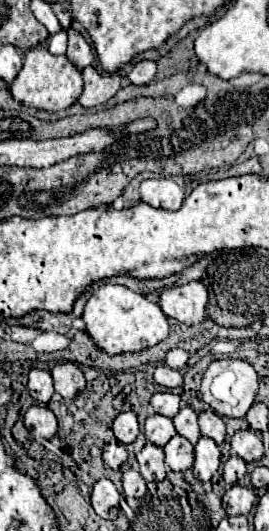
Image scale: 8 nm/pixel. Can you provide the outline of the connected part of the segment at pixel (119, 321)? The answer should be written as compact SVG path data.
M101 285L85 305L83 321L87 323L87 333L95 341L95 345L109 353L129 353L129 351L143 351L147 347L157 345L159 341L167 339L169 323L165 313L157 303L151 303L147 297L123 287L123 285Z

